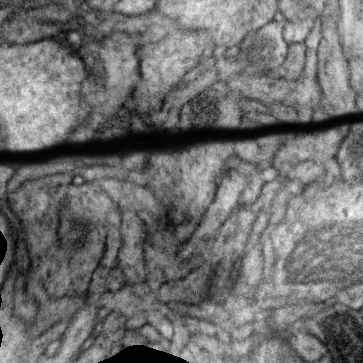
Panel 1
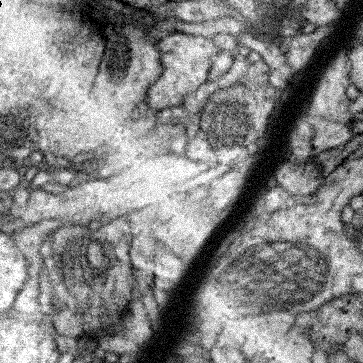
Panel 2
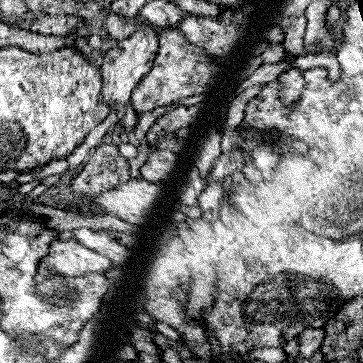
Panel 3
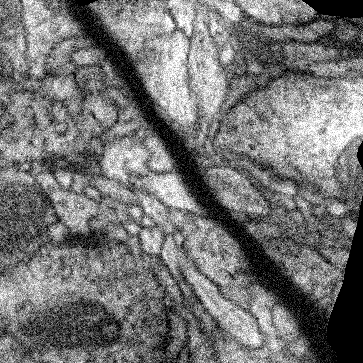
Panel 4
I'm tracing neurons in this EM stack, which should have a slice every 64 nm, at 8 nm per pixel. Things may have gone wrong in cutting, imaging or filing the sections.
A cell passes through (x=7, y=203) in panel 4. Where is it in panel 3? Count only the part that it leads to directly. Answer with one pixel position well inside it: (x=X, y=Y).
(x=355, y=188)

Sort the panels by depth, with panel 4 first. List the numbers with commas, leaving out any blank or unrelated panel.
4, 3, 1, 2

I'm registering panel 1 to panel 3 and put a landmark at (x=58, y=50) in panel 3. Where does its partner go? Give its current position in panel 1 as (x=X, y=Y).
(x=35, y=42)

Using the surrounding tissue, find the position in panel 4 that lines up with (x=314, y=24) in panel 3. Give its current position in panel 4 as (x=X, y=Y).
(x=17, y=47)

